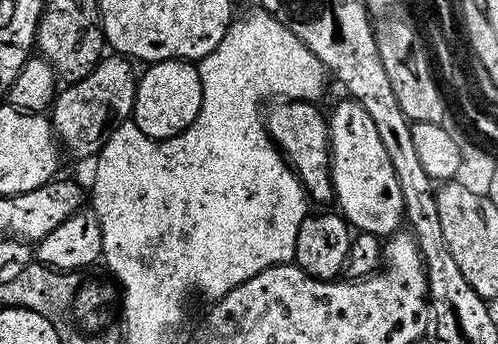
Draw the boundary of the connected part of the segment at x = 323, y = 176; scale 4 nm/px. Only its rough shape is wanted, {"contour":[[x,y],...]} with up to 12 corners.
{"contour":[[311,102],[266,119],[313,204],[331,204],[329,128]]}

